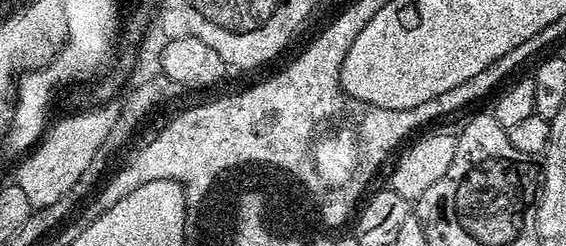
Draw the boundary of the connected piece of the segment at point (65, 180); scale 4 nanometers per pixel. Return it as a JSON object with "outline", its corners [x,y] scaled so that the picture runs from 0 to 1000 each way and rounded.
{"outline":[[[177,447],[177,463],[148,480],[125,480],[97,516],[99,528],[92,528],[92,557],[85,561],[80,593],[60,618],[46,667],[39,667],[35,736],[42,772],[48,772],[58,846],[95,829],[95,813],[117,797],[117,780],[138,748],[145,711],[164,687],[161,675],[170,622],[186,606],[187,553],[194,553],[194,520],[201,520],[198,447]]]}

